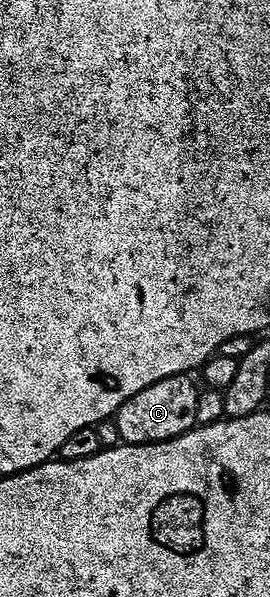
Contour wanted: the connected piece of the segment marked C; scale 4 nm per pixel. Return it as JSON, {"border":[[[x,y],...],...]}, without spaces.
{"border":[[[190,374],[175,375],[171,379],[162,379],[159,383],[149,385],[141,393],[134,395],[132,399],[123,404],[113,422],[118,438],[127,445],[142,445],[145,443],[166,443],[169,439],[176,439],[178,435],[184,435],[186,431],[196,426],[199,418],[200,388],[195,388]]]}

